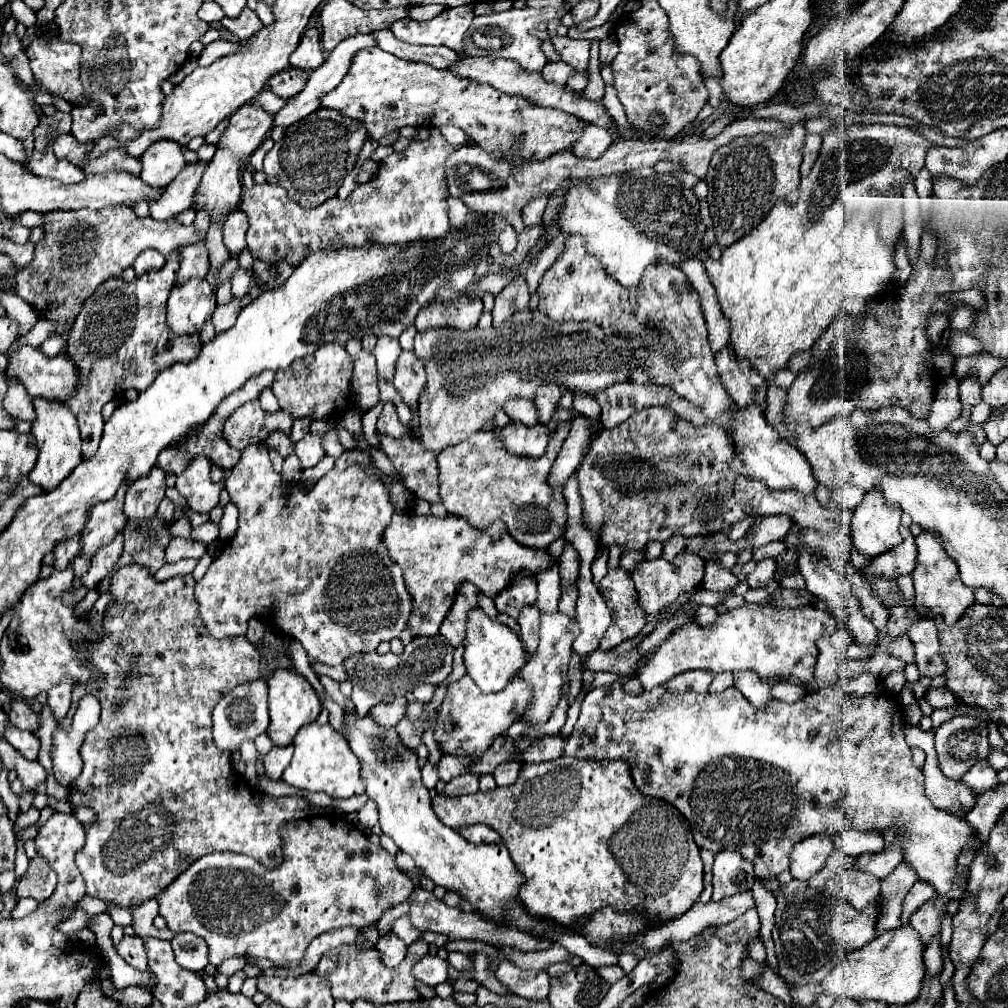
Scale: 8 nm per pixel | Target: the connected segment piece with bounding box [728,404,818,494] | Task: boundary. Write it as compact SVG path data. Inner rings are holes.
M750 404L744 408L734 408L732 430L728 434L734 448L734 458L730 464L734 472L740 472L742 476L748 476L752 480L762 480L772 490L796 490L804 494L814 494L814 486L818 482L812 476L808 460L766 422L760 406Z

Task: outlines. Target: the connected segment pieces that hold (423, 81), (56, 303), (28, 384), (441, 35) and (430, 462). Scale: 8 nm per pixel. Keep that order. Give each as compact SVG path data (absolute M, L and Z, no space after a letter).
M366 48L364 52L358 52L348 76L334 88L334 92L324 96L322 106L364 122L374 140L380 140L402 126L438 128L454 124L486 152L520 156L524 160L544 160L556 152L572 148L588 126L588 122L562 110L534 106L522 96L508 96L488 84L432 68L424 62L396 58L382 48Z
M122 206L50 212L42 228L44 238L34 246L32 262L18 270L12 284L24 302L56 326L56 334L62 334L68 324L74 324L82 302L108 278L120 278L144 248L154 248L168 256L180 246L198 242L194 226L182 226L176 220L156 222L152 218L138 218L132 208Z
M22 346L18 348L10 358L8 358L8 368L6 368L6 376L12 380L22 382L22 386L26 388L26 392L32 398L44 398L44 400L66 400L72 394L72 388L76 388L78 384L78 372L72 366L72 362L68 360L68 356L60 354L56 358L48 358L44 356L38 348L32 346Z
M474 6L448 8L432 20L416 22L412 18L396 20L390 30L396 38L412 44L442 44L456 52L462 52L462 38L472 22Z
M380 436L382 442L382 450L386 452L386 456L392 460L394 468L402 474L404 484L422 500L434 504L440 502L438 496L438 466L436 466L436 458L430 452L424 452L420 448L420 440L418 438L388 438L388 436Z

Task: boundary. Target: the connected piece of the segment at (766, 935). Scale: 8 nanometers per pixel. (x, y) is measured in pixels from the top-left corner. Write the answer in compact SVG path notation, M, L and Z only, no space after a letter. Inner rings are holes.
M758 878L755 880L751 892L761 921L760 936L766 949L767 961L774 973L779 976L779 962L775 955L774 942L772 940L772 929L775 925L776 898L772 893L767 892L764 882Z

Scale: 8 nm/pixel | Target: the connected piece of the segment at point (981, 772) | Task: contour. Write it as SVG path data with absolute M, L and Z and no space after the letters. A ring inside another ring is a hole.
M986 760L976 762L976 764L962 776L960 782L964 782L966 786L970 786L976 794L986 792L986 790L990 790L990 788L994 788L994 786L998 784L998 780L996 780L996 770L994 770Z

